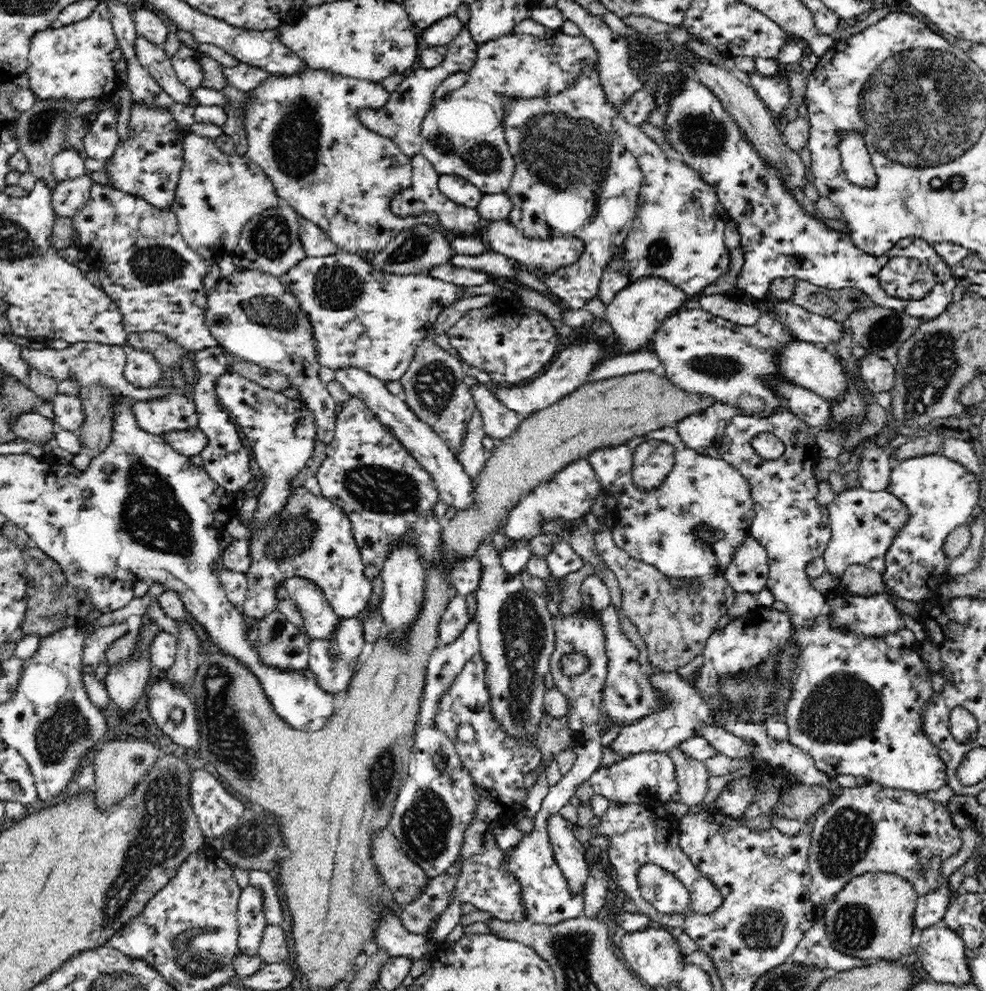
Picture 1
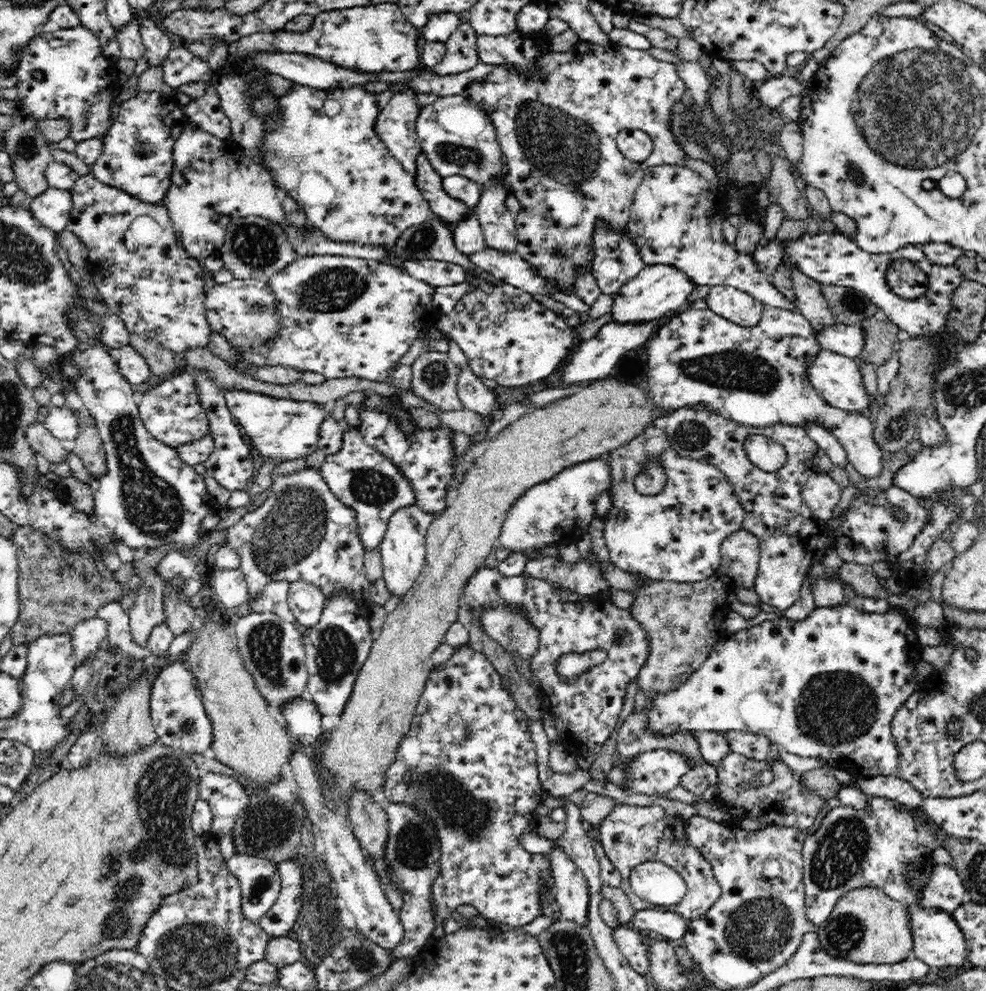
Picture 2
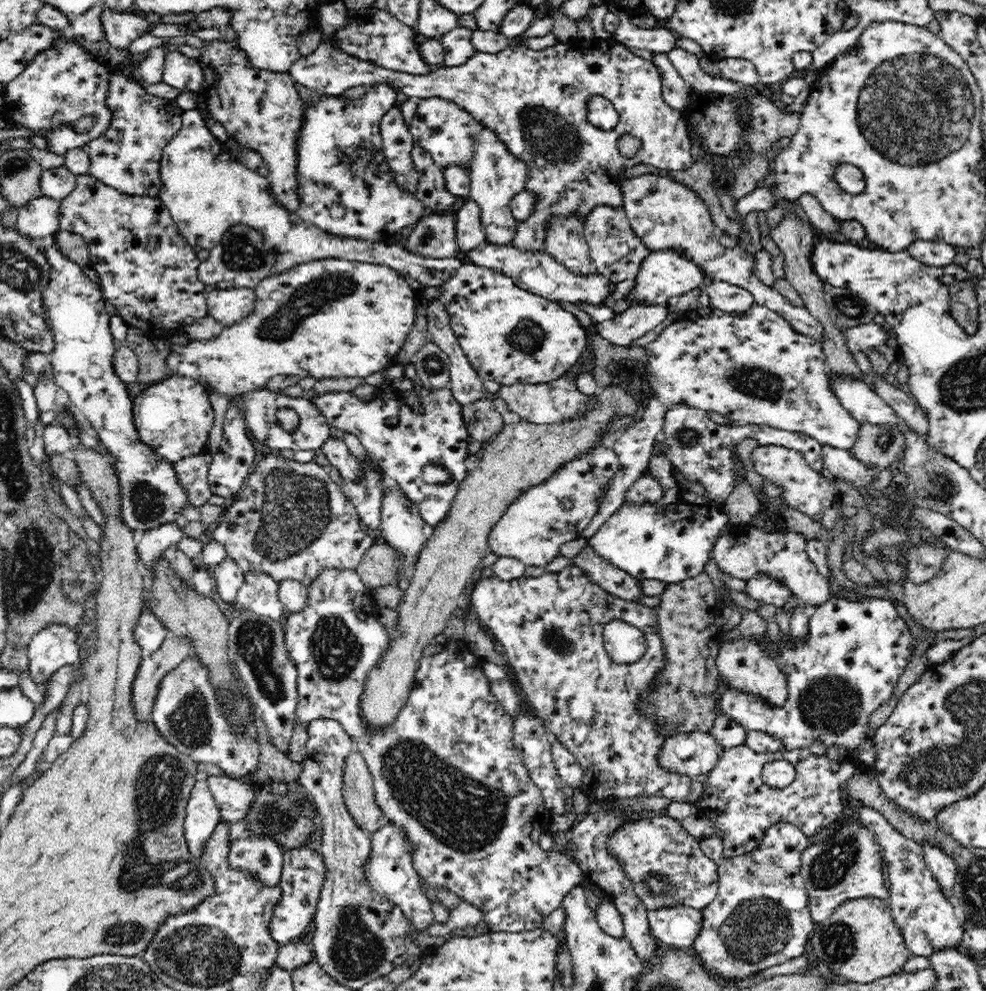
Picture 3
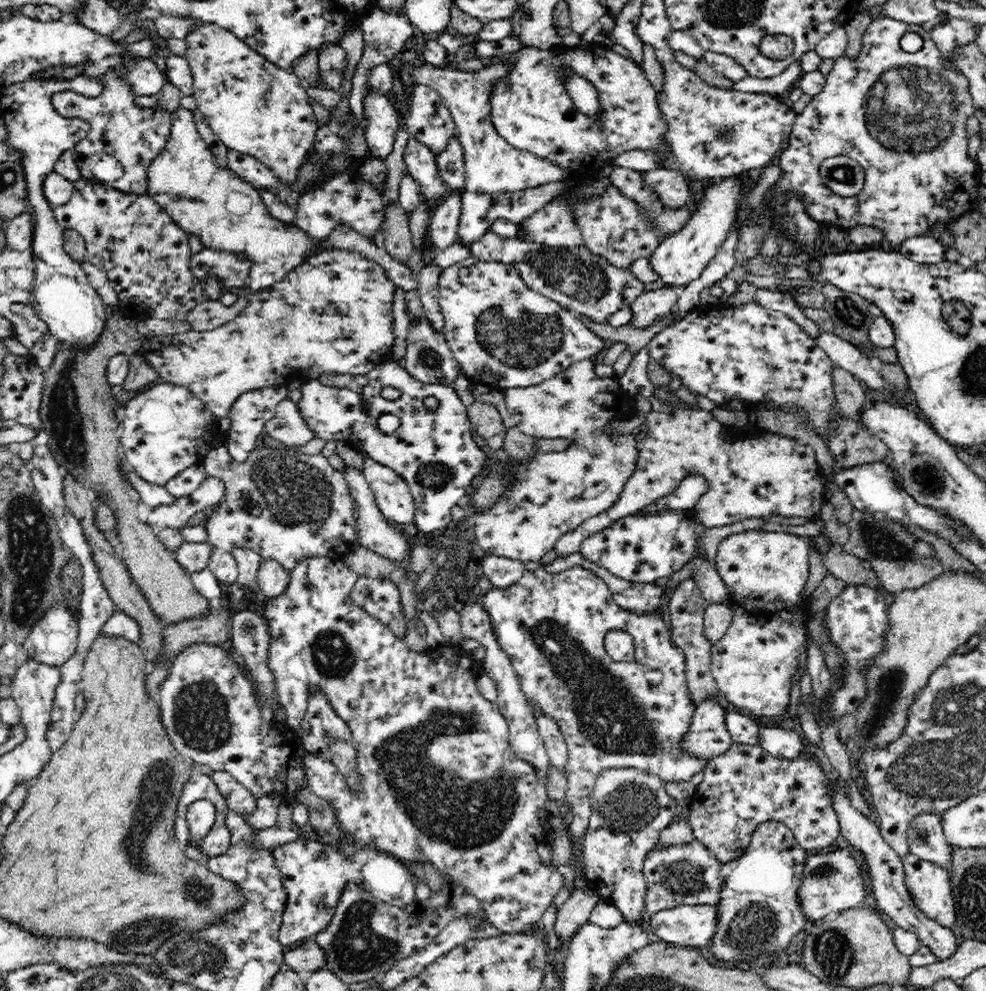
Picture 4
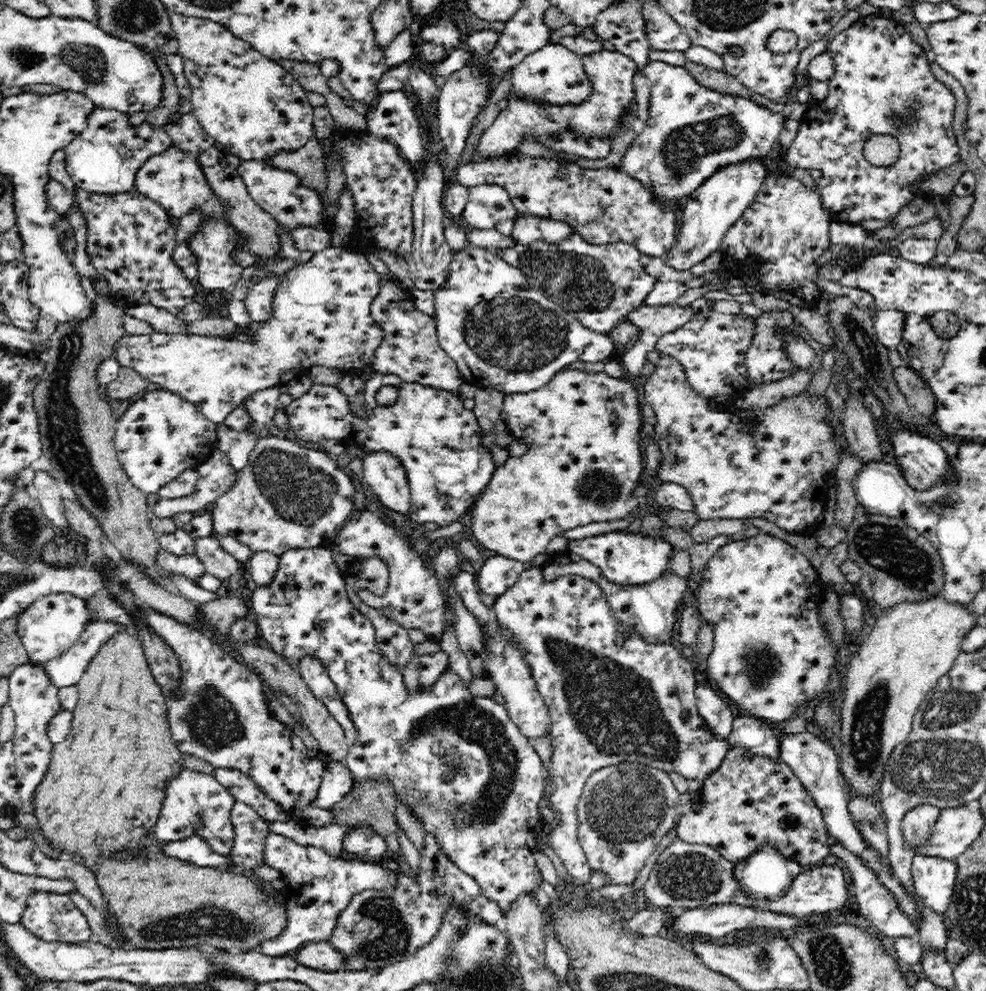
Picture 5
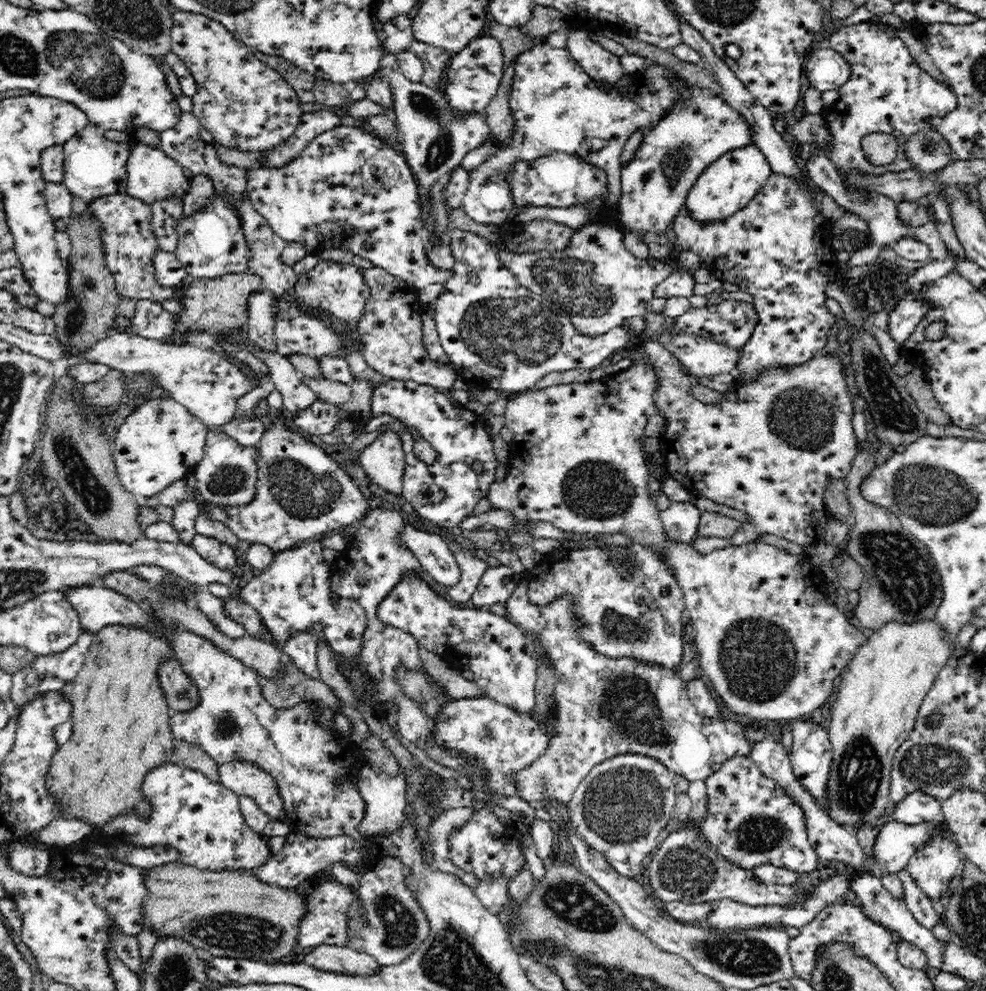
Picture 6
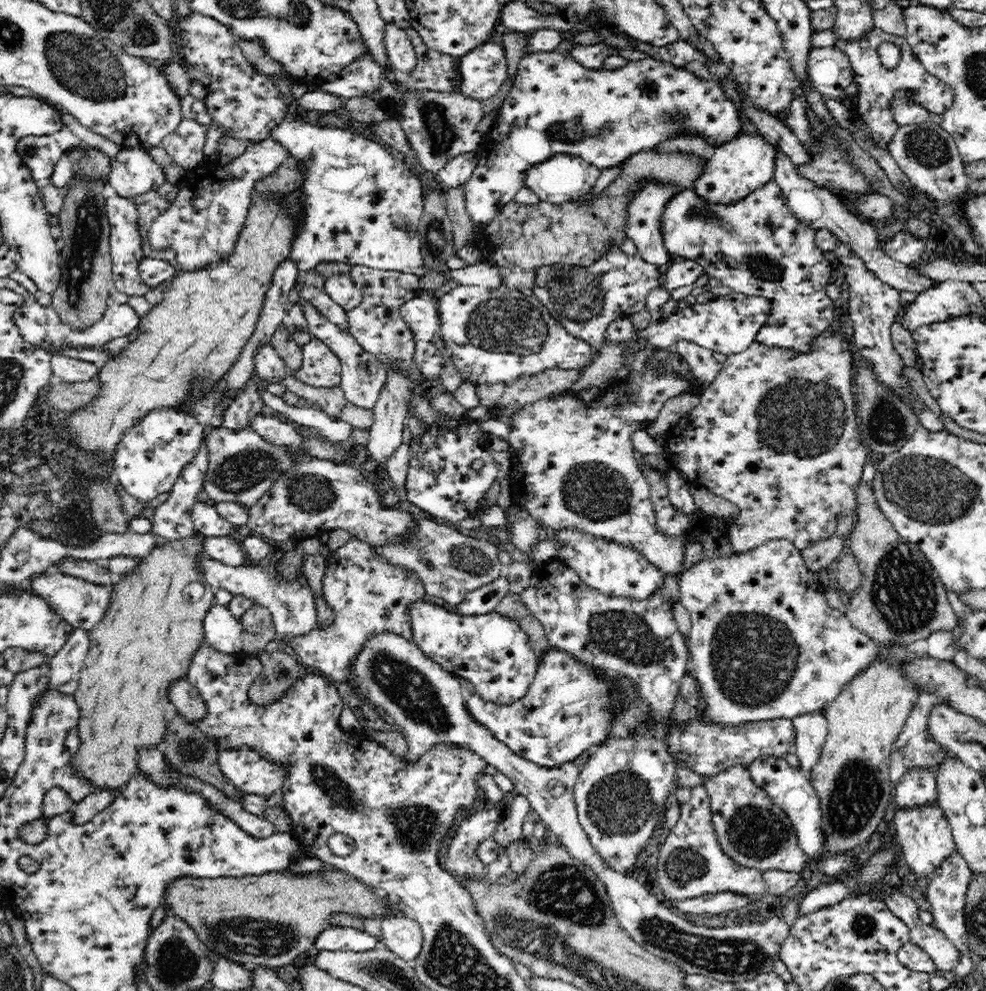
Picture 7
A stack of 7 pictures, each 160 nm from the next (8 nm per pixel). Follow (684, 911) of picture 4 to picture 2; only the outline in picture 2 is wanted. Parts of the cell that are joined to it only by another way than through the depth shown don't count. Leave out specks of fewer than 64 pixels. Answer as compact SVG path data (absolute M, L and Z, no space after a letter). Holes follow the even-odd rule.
M660 907L639 910L631 919L636 929L644 930L663 940L678 940L687 931L687 922L679 914Z

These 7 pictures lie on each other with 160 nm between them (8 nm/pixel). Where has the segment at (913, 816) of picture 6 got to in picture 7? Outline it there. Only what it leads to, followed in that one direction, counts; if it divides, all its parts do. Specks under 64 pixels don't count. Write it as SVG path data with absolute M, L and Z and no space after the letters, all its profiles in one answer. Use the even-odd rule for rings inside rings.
M911 767L893 786L893 803L898 808L936 803L937 788L935 773L925 767Z

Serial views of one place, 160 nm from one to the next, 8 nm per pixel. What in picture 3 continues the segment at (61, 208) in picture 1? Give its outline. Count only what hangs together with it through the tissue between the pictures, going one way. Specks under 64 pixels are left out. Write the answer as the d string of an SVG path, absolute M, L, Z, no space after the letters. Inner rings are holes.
M48 196L30 200L18 208L15 228L21 236L30 238L34 245L44 247L52 234L60 231L58 226L58 210L61 200Z

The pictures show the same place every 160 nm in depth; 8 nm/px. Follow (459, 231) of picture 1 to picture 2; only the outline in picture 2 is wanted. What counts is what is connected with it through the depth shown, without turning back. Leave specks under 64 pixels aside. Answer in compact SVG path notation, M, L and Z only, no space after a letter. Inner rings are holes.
M421 152L416 162L415 183L422 196L428 201L433 217L454 226L472 210L465 202L452 198L442 186L443 177L431 166L430 160Z

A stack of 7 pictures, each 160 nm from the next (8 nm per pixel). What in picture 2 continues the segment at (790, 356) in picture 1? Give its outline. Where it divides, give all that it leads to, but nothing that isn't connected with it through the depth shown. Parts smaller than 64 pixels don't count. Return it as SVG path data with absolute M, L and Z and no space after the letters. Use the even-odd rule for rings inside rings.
M822 349L808 370L813 387L834 408L855 413L870 406L857 360Z

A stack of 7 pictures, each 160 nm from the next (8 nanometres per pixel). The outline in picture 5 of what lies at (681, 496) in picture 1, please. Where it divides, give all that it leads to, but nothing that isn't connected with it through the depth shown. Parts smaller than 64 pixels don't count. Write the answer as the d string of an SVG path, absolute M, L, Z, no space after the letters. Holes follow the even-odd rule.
M612 531L589 536L580 540L569 540L568 550L585 557L602 570L603 576L615 584L647 584L654 581L669 567L676 548L660 536L642 535L629 531Z

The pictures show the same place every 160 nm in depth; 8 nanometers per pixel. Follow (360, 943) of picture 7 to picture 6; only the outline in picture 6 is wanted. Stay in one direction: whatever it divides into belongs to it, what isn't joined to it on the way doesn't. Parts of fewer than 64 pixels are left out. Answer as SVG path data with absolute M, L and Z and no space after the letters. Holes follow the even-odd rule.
M331 869L323 870L320 874L316 874L324 878L314 888L314 892L309 896L310 916L304 916L302 924L300 924L300 936L297 944L302 948L314 948L322 945L334 945L346 947L349 946L349 920L346 918L346 912L350 910L352 902L354 902L354 893L350 887L344 885L338 879L334 878Z

